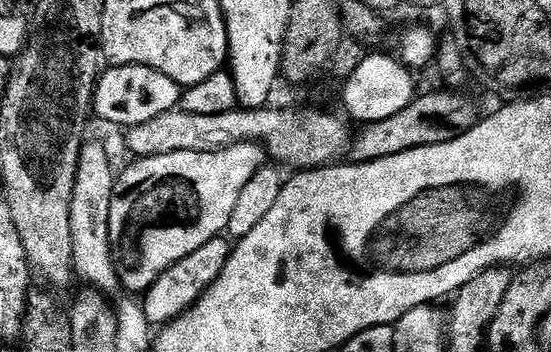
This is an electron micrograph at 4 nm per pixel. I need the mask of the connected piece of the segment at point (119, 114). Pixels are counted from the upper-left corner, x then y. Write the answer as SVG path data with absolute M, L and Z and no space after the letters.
M112 66L97 77L92 106L94 114L102 121L127 128L144 124L154 116L162 116L162 112L177 109L181 93L182 87L170 80L170 76L162 76L162 72L149 66Z

